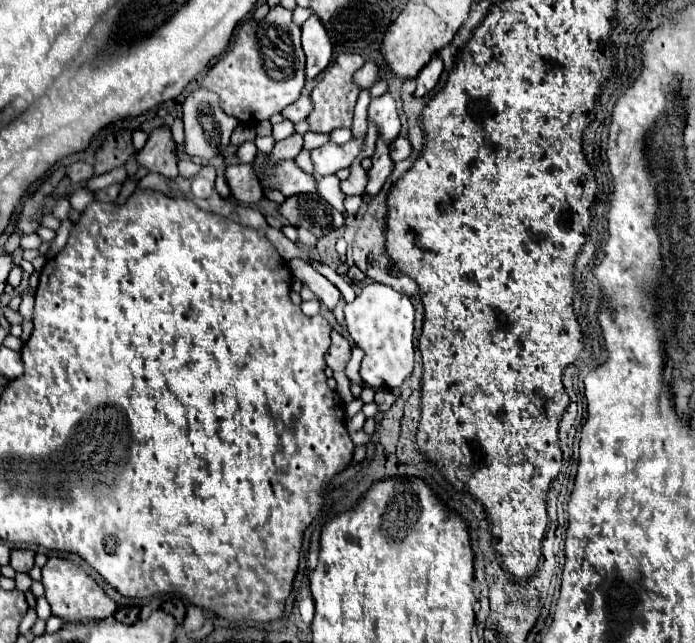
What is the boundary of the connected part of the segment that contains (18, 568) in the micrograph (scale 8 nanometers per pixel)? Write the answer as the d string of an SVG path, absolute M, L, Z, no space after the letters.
M13 550L11 562L15 572L29 572L35 564L35 552L33 550Z

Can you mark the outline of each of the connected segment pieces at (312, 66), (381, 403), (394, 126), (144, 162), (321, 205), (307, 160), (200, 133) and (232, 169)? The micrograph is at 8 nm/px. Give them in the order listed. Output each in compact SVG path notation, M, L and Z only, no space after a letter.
M311 14L309 20L305 20L305 24L301 26L303 36L303 50L307 56L307 80L313 80L317 74L321 74L331 58L333 58L333 44L329 40L327 30L323 30L323 22L319 22L317 14Z
M375 390L375 404L379 406L379 410L381 412L385 412L385 410L389 410L391 408L391 404L393 404L393 394L389 392L389 390Z
M385 92L379 98L371 98L369 104L369 120L373 120L379 128L379 134L385 142L393 142L401 130L401 118L397 112L397 102L391 92Z
M161 126L149 134L149 140L143 150L139 150L137 160L141 166L149 168L151 172L159 172L167 178L177 178L177 154L175 142L171 136L171 128Z
M317 194L291 196L279 206L279 212L289 224L309 228L317 238L329 228L343 226L343 214Z
M303 150L303 152L295 158L295 162L297 162L297 166L299 166L301 170L305 170L307 174L315 174L315 168L313 168L313 162L311 162L311 154L309 154L309 150Z
M197 88L183 102L183 124L185 124L185 146L187 146L187 154L209 160L215 154L223 152L223 148L229 144L229 136L235 130L235 126L239 124L239 120L227 116L219 108L217 96L213 92L203 90L203 88Z
M235 164L235 166L227 166L225 170L225 178L231 186L231 192L237 200L245 202L245 204L255 204L263 198L263 188L259 178L253 172L251 164Z

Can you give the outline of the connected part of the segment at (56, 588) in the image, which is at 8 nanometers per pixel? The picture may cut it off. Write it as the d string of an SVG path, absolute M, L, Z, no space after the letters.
M51 556L47 564L43 566L43 586L45 596L51 604L51 610L55 616L63 618L65 622L83 622L93 618L107 618L117 610L117 604L103 592L103 588L73 560Z

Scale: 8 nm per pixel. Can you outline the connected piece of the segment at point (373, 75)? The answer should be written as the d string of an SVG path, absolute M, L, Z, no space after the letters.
M365 62L363 68L359 68L359 72L355 72L355 84L359 84L361 88L371 88L377 80L377 64L375 62Z

